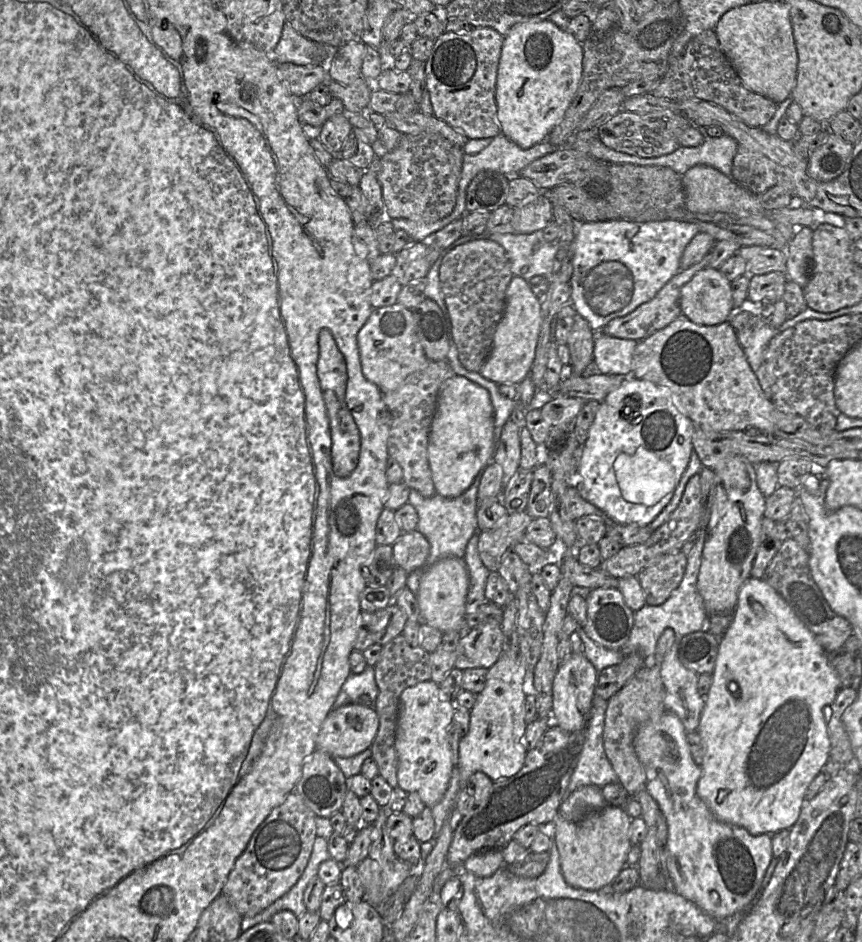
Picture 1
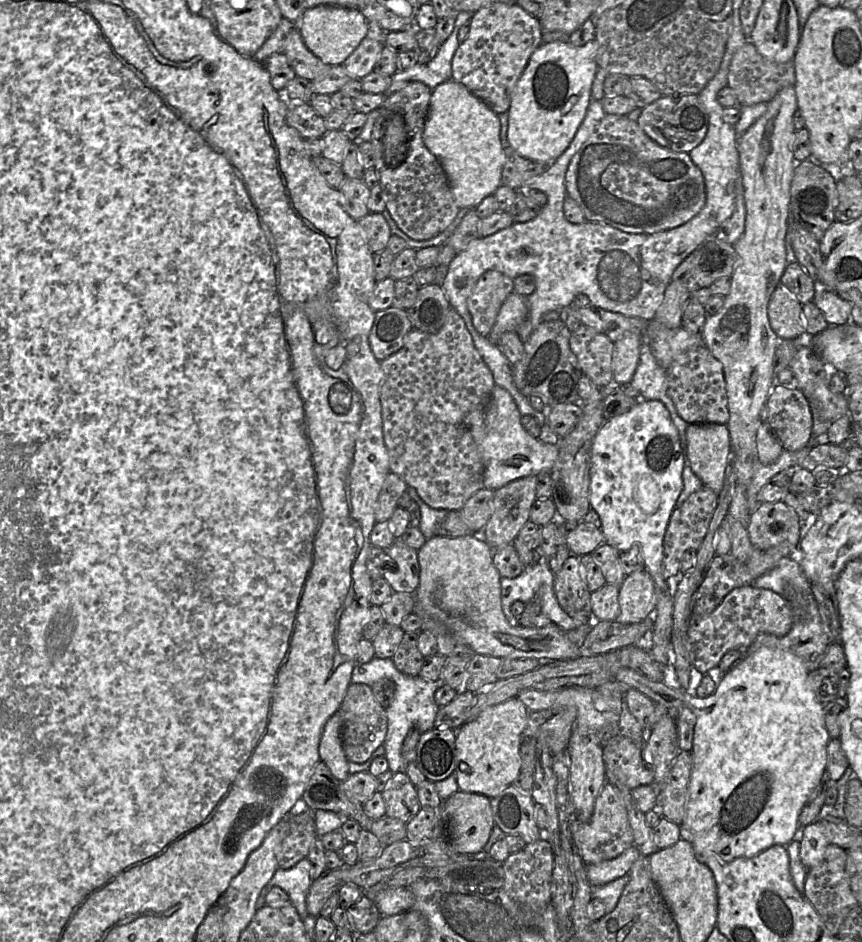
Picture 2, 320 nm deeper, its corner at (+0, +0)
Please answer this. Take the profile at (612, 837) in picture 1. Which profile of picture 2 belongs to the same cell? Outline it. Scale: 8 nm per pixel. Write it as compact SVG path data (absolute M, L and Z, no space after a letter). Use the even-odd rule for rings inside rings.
M632 845L614 859L586 865L586 874L590 884L603 885L628 874L640 856L638 848Z

